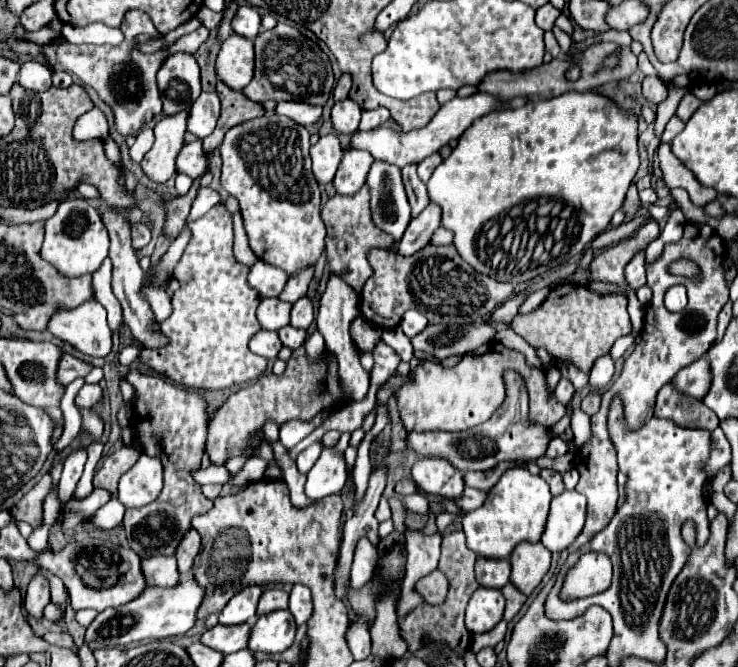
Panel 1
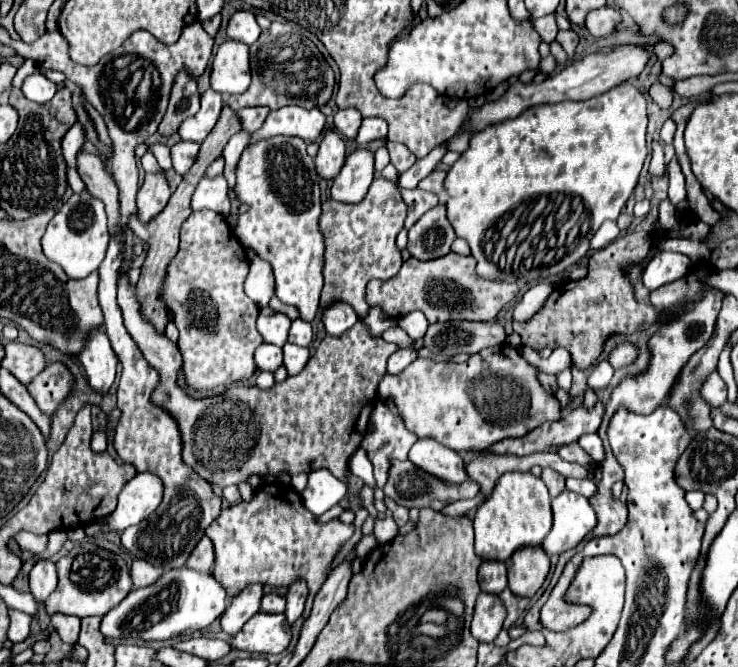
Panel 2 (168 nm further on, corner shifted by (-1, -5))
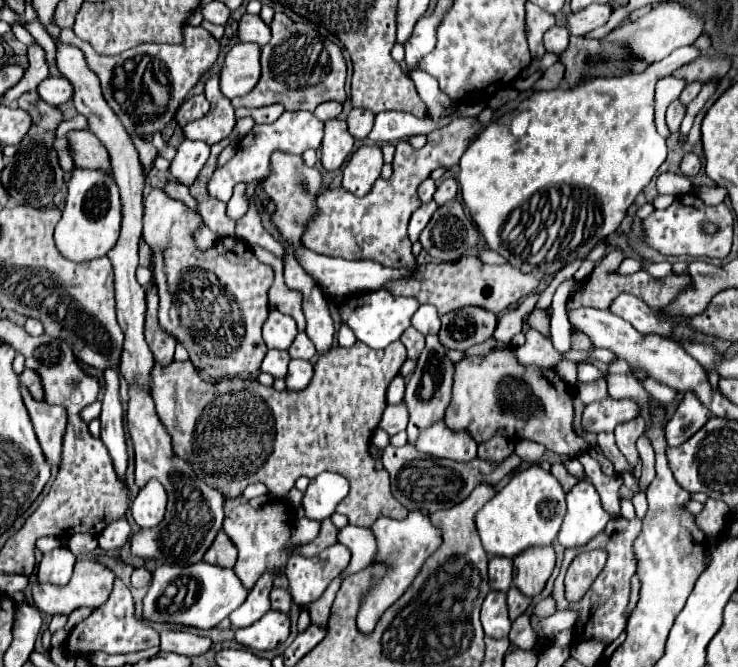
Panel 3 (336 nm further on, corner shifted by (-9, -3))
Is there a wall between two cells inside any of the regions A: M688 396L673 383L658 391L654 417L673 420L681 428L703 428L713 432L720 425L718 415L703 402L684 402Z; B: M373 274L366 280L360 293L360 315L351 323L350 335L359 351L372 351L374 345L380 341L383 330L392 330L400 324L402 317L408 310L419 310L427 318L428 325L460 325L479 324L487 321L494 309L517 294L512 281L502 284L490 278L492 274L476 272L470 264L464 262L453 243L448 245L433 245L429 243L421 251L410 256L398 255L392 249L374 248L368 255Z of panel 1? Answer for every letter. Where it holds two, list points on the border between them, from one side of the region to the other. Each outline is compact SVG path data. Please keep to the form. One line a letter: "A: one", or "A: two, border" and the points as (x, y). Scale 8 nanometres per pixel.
A: one
B: two, border (360, 316), (371, 323), (382, 330)

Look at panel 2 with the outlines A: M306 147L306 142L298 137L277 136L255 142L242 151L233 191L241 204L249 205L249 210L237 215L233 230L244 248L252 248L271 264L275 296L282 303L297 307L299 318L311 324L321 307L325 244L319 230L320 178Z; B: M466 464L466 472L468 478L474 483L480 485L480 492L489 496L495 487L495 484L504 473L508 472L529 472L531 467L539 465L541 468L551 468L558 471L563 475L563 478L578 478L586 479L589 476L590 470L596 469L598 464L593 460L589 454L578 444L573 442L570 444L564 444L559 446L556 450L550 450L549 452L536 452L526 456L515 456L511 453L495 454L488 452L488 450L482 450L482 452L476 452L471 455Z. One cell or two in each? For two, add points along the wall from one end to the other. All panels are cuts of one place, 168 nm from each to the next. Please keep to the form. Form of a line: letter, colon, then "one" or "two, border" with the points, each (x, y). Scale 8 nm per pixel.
A: one
B: two, border (556, 450), (562, 458), (577, 462), (589, 470)

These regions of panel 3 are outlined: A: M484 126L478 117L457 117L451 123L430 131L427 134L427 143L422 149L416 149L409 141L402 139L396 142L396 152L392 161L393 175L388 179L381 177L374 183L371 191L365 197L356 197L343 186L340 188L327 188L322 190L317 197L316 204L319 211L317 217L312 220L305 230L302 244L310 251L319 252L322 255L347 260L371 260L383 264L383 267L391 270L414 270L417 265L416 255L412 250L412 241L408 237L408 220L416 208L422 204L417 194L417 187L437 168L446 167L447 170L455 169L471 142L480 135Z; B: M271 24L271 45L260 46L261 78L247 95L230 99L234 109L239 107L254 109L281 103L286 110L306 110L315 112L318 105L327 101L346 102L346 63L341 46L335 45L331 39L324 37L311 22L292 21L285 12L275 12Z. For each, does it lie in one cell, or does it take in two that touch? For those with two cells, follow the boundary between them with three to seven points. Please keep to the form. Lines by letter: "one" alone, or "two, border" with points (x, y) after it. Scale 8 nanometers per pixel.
A: one
B: one

